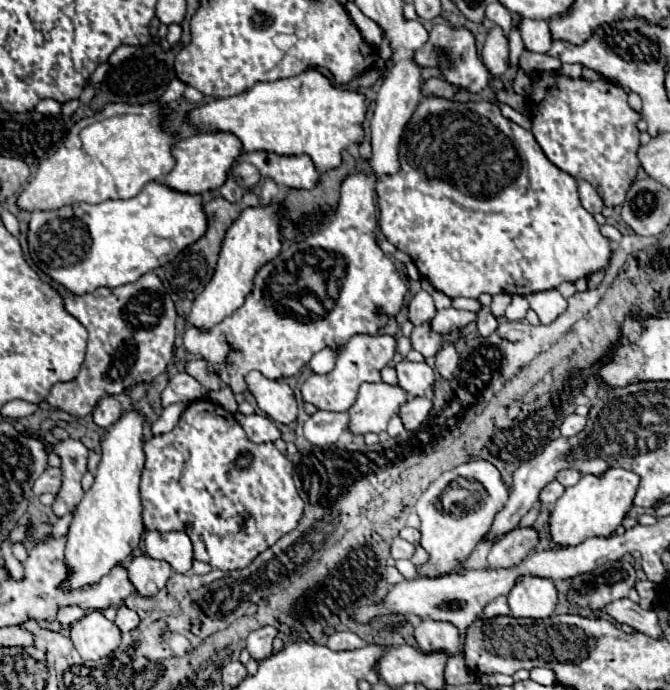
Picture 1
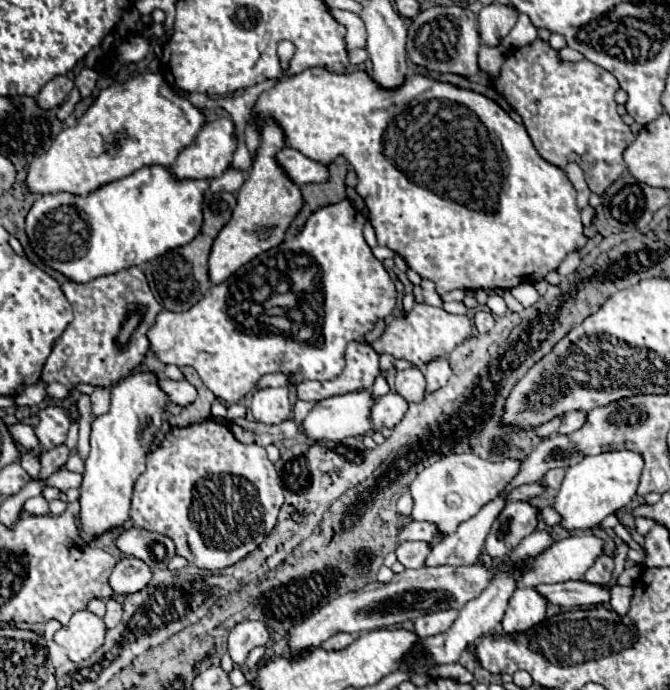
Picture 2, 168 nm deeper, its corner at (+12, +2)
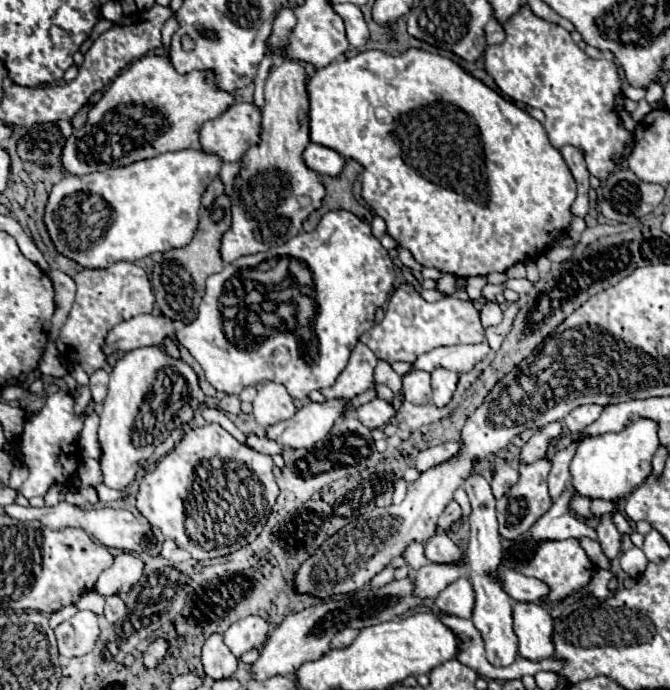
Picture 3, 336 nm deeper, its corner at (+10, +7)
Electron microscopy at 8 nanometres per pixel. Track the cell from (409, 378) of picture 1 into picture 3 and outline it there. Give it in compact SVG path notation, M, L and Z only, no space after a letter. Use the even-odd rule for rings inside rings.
M414 371L402 377L404 397L406 401L414 405L426 405L432 401L432 389L430 389L430 373L426 371Z

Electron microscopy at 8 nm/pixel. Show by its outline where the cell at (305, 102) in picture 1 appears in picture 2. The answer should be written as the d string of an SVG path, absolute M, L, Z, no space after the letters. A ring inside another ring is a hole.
M306 68L300 74L288 76L286 80L280 80L274 88L262 92L252 106L250 112L252 120L258 122L262 128L266 118L272 118L282 130L286 144L290 148L300 150L304 156L326 164L326 156L344 156L356 170L358 174L358 194L364 198L368 206L368 218L372 228L376 230L376 238L380 246L388 246L396 254L400 254L408 268L418 272L422 278L432 280L436 284L438 294L446 294L450 290L492 290L492 288L502 288L510 290L514 286L526 284L526 282L538 282L544 280L548 272L556 270L562 260L574 252L586 246L588 238L584 236L584 226L580 220L580 210L576 206L576 190L572 184L568 184L568 178L564 172L552 164L548 164L532 146L532 140L526 132L526 128L518 122L514 122L494 100L476 94L472 90L462 90L452 84L436 82L432 78L424 76L408 76L408 80L398 88L398 90L382 90L372 82L372 78L366 72L352 72L352 74L330 74L324 68Z

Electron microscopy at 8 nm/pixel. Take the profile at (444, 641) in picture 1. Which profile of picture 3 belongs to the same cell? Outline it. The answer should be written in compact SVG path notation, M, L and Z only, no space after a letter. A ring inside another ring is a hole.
M460 577L454 583L450 583L444 591L438 593L438 597L434 601L434 609L442 611L442 613L450 613L450 615L470 619L472 609L474 609L472 583L466 577Z

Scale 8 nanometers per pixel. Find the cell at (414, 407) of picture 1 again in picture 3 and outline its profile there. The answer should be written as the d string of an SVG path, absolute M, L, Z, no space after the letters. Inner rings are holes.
M376 397L370 403L364 403L364 405L358 407L358 421L368 429L384 427L394 415L396 415L394 407L380 397Z

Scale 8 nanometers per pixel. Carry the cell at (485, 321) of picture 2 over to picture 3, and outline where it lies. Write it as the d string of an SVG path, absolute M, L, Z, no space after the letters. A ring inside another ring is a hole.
M486 301L480 309L480 317L482 317L482 325L484 327L492 327L498 325L502 321L502 309L498 307L498 303L494 301Z

